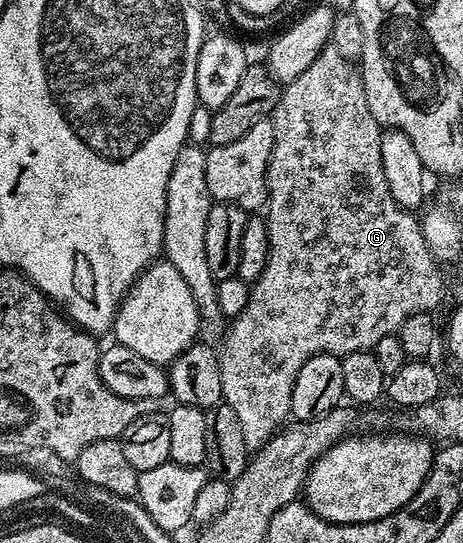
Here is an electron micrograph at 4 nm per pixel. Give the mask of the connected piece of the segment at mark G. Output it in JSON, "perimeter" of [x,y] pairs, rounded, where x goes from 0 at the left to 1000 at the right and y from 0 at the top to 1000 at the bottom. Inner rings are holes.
{"perimeter":[[[706,81],[695,94],[639,140],[639,147],[616,153],[605,173],[605,186],[592,197],[587,212],[592,227],[592,271],[575,319],[575,355],[579,378],[570,387],[575,425],[583,444],[583,470],[570,501],[544,521],[540,551],[518,575],[495,595],[497,610],[475,635],[471,669],[475,670],[475,707],[484,740],[510,759],[512,772],[525,785],[527,810],[540,825],[564,825],[577,810],[603,790],[620,783],[629,768],[631,715],[639,707],[639,692],[648,692],[648,678],[674,656],[685,652],[758,652],[771,645],[806,646],[808,637],[829,626],[829,619],[857,615],[860,606],[894,578],[944,573],[955,556],[955,505],[946,499],[948,484],[929,464],[929,451],[911,433],[909,407],[888,389],[868,387],[855,368],[847,368],[847,354],[838,354],[838,331],[829,331],[829,300],[821,297],[821,258],[825,239],[816,223],[803,214],[795,199],[795,184],[786,169],[782,138],[775,123],[762,112],[734,103],[734,98],[715,81]]]}

